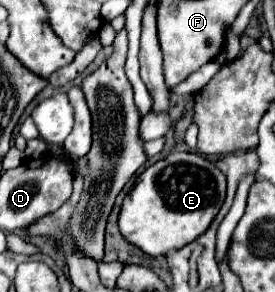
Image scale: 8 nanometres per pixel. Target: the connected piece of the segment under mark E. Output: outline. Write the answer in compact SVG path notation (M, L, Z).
M175 151L169 157L157 161L149 169L145 169L137 177L133 191L123 199L123 207L119 213L121 235L129 243L133 243L135 247L139 247L141 251L145 251L147 255L153 255L153 257L165 255L171 249L185 247L209 229L211 221L215 219L215 215L219 213L219 209L225 201L225 193L227 193L227 179L215 163L199 157L199 153L177 153Z

